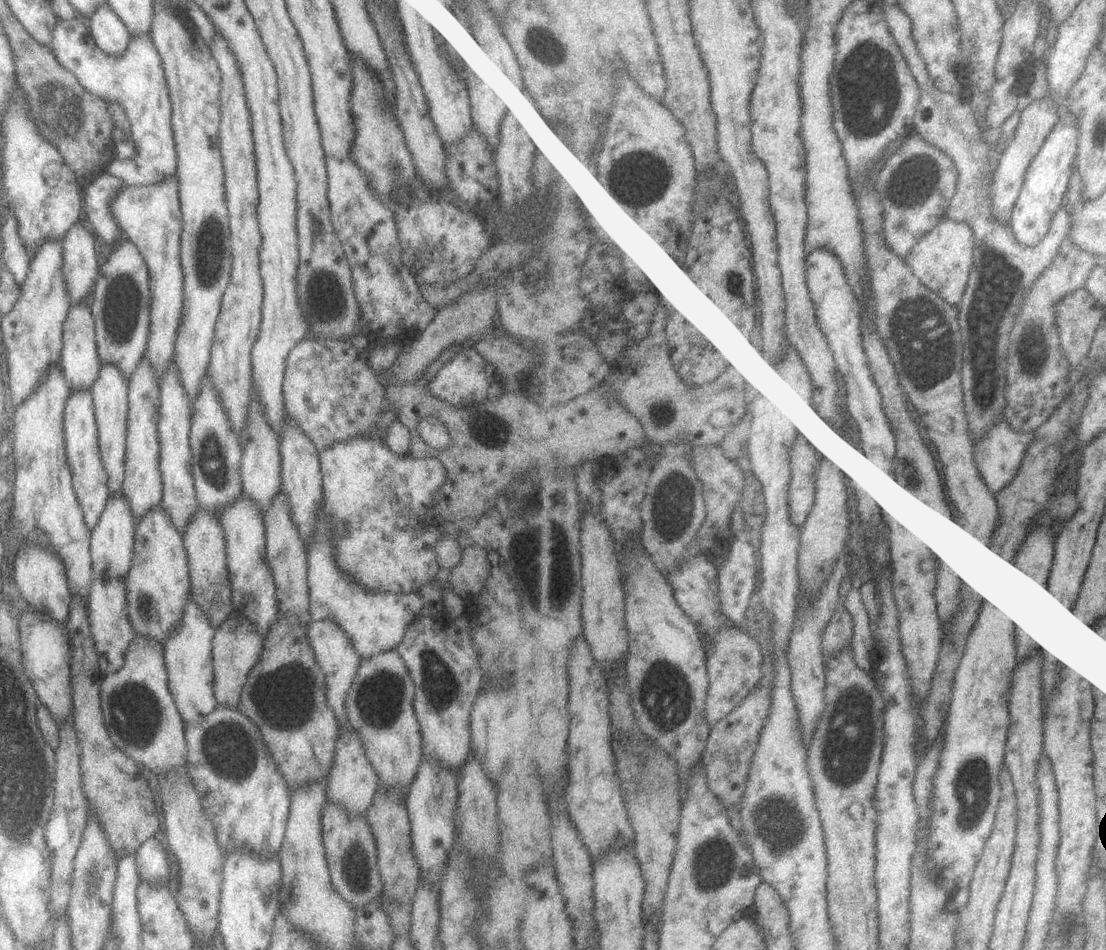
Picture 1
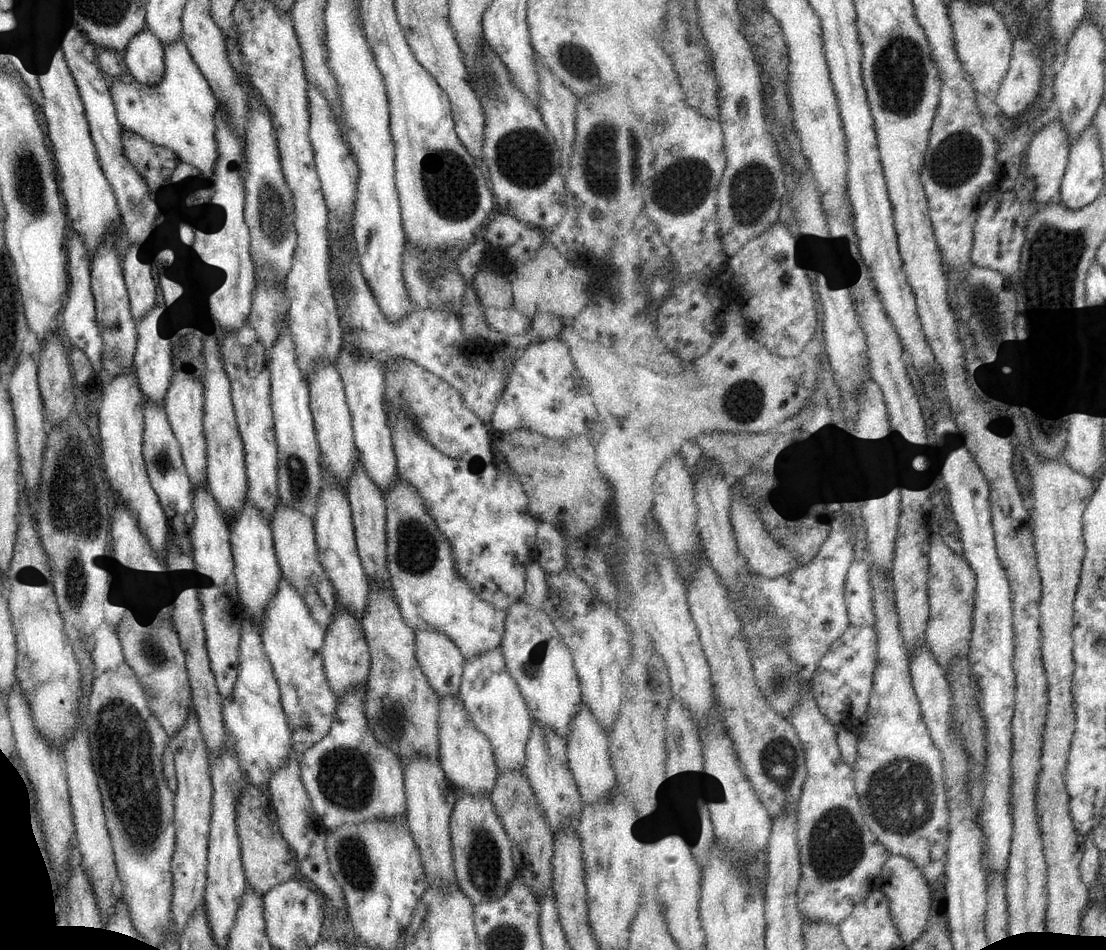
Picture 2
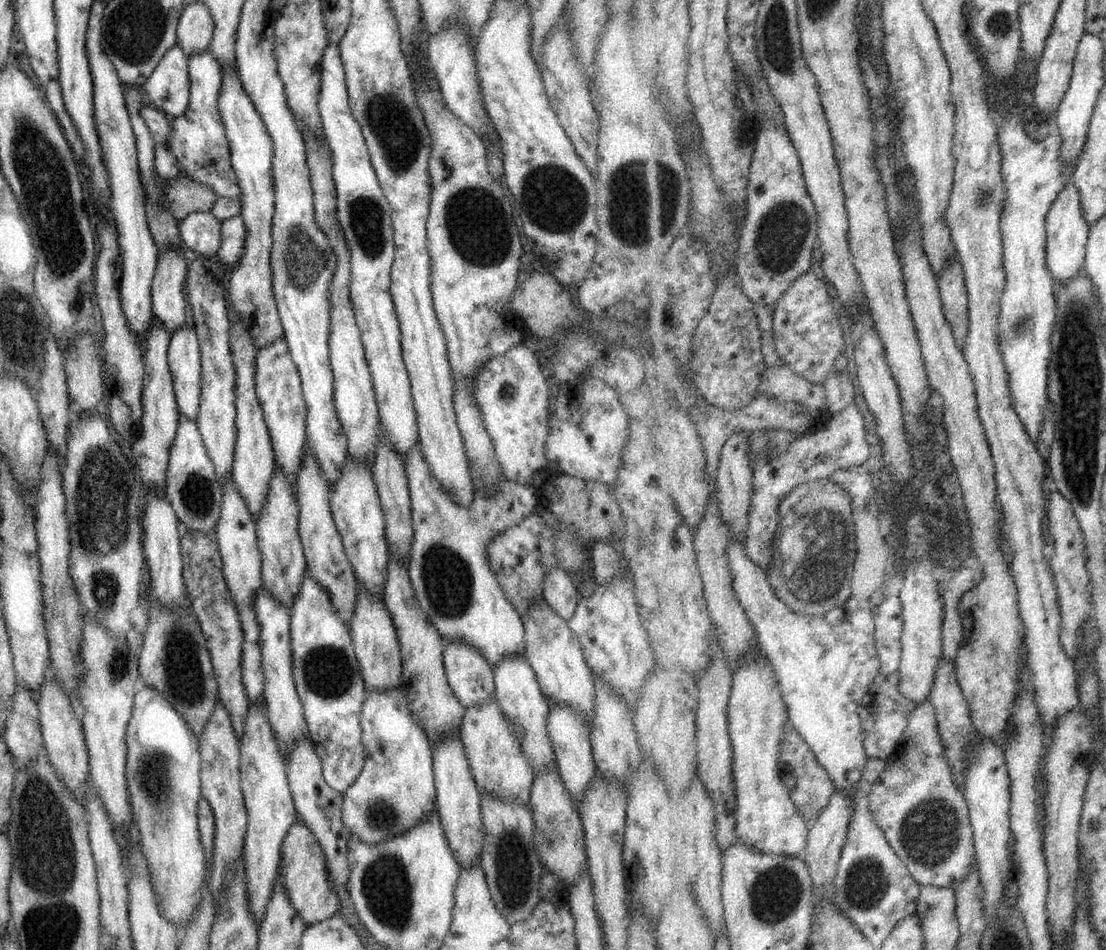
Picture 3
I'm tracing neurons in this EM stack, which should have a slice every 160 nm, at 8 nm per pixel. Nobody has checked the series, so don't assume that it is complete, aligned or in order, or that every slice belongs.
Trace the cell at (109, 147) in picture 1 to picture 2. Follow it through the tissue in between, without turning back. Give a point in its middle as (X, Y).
(156, 164)

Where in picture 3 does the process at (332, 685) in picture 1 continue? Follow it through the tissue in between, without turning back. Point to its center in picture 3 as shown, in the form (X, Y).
(470, 678)

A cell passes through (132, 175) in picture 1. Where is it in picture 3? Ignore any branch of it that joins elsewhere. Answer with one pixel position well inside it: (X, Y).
(198, 142)

